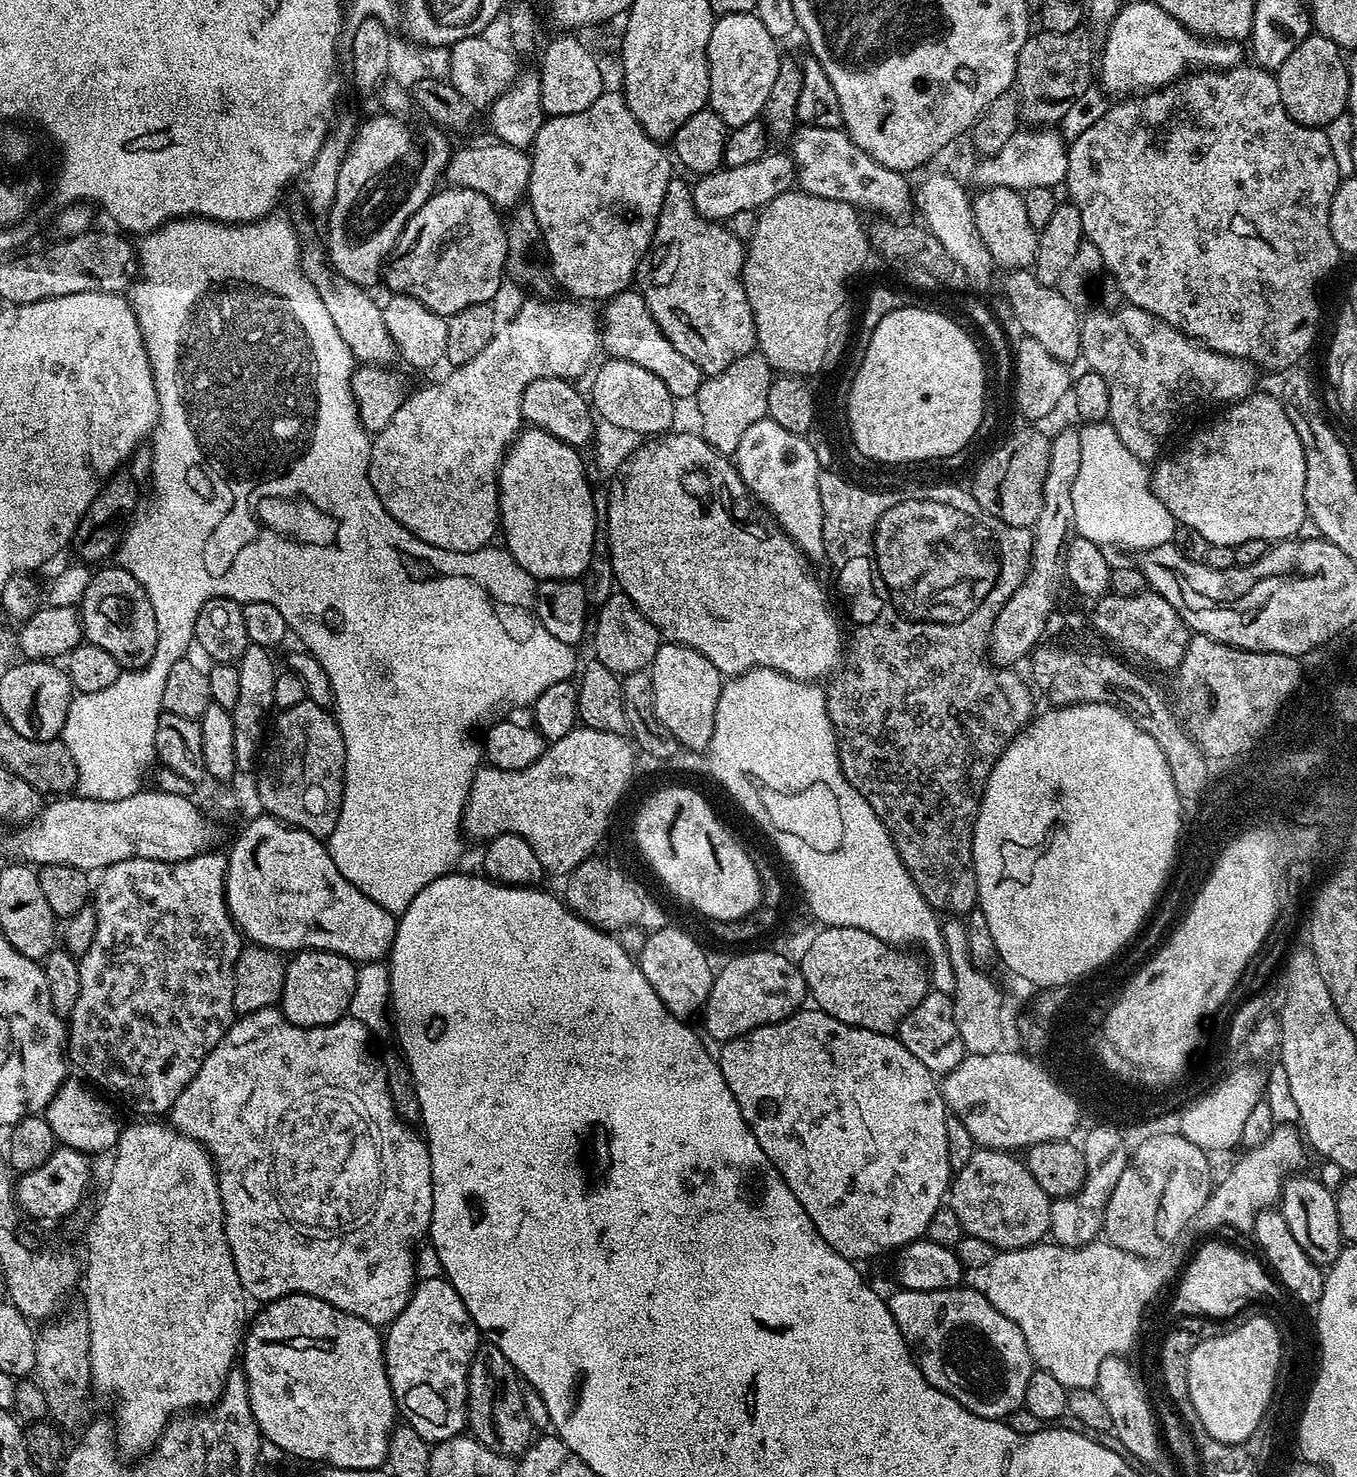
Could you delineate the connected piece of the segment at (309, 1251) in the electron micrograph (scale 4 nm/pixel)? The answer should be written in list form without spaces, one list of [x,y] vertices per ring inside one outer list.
[[[276,1006],[241,1015],[214,1051],[204,1059],[198,1074],[174,1102],[170,1110],[170,1123],[177,1132],[198,1141],[216,1165],[226,1238],[240,1285],[251,1299],[253,1296],[259,1302],[267,1302],[293,1294],[317,1296],[338,1310],[377,1326],[387,1326],[408,1305],[408,1297],[412,1295],[412,1247],[416,1240],[423,1241],[427,1237],[432,1221],[432,1167],[425,1137],[419,1131],[411,1132],[396,1117],[388,1080],[376,1065],[368,1036],[369,1028],[354,1018],[335,1020],[333,1024],[321,1024],[318,1028],[300,1028],[285,1018]]]

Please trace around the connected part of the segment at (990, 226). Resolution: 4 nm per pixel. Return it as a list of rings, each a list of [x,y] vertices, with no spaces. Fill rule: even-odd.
[[[994,186],[980,190],[972,200],[972,213],[974,226],[978,226],[978,234],[986,242],[986,250],[990,250],[999,267],[1001,264],[1004,270],[1028,270],[1035,265],[1038,230],[1030,224],[1026,202],[1017,189]]]

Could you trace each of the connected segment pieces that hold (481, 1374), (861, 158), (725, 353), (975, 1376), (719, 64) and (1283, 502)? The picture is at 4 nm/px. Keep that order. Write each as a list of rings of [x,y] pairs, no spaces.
[[[484,1346],[477,1351],[472,1360],[472,1369],[468,1371],[466,1428],[482,1446],[509,1458],[519,1457],[534,1439],[534,1429],[522,1402],[521,1387],[521,1377],[502,1350],[495,1346]]]
[[[801,127],[795,133],[791,141],[792,149],[790,155],[793,164],[796,166],[796,180],[799,187],[818,198],[830,198],[831,200],[841,200],[851,204],[857,210],[869,208],[872,214],[879,214],[884,218],[904,218],[909,211],[914,208],[914,192],[908,188],[909,177],[903,172],[895,172],[886,166],[879,164],[870,154],[866,154],[859,146],[850,139],[843,127],[838,128],[810,128]]]
[[[673,178],[666,186],[666,198],[662,198],[652,245],[640,263],[638,291],[674,350],[686,354],[708,378],[726,370],[736,359],[757,347],[756,323],[742,275],[745,255],[746,248],[741,240],[723,223],[704,219],[694,206],[691,187],[687,183],[684,185],[680,178]]]
[[[964,1287],[934,1290],[905,1288],[896,1290],[892,1297],[889,1295],[886,1303],[902,1338],[912,1349],[917,1366],[934,1387],[982,1418],[1004,1420],[1014,1410],[1024,1407],[1026,1386],[1034,1371],[1032,1355],[1019,1326],[999,1312],[983,1291],[975,1292],[972,1288]]]
[[[725,12],[713,23],[710,42],[708,43],[708,77],[710,90],[708,104],[728,130],[738,126],[746,126],[746,122],[757,119],[766,106],[766,98],[770,98],[770,90],[774,86],[774,78],[778,78],[778,66],[782,53],[776,49],[777,37],[762,26],[756,15],[750,12]]]
[[[1253,394],[1244,397],[1243,400],[1237,400],[1227,409],[1228,412],[1221,418],[1217,424],[1212,424],[1209,428],[1204,428],[1201,432],[1196,432],[1188,441],[1184,448],[1177,450],[1173,456],[1165,455],[1163,458],[1155,461],[1154,467],[1150,472],[1152,482],[1152,493],[1170,510],[1170,514],[1175,518],[1177,525],[1185,524],[1190,526],[1190,530],[1198,530],[1202,538],[1206,538],[1209,546],[1217,544],[1218,546],[1230,546],[1235,548],[1242,542],[1251,540],[1266,540],[1269,542],[1279,542],[1295,537],[1296,532],[1303,524],[1306,524],[1306,513],[1304,511],[1304,491],[1306,490],[1306,458],[1302,450],[1302,442],[1298,438],[1298,433],[1294,431],[1294,426],[1290,426],[1290,418],[1286,414],[1283,403],[1272,396],[1259,396]]]

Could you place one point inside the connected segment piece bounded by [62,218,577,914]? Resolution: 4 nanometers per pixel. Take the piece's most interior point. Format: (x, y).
(254, 384)

